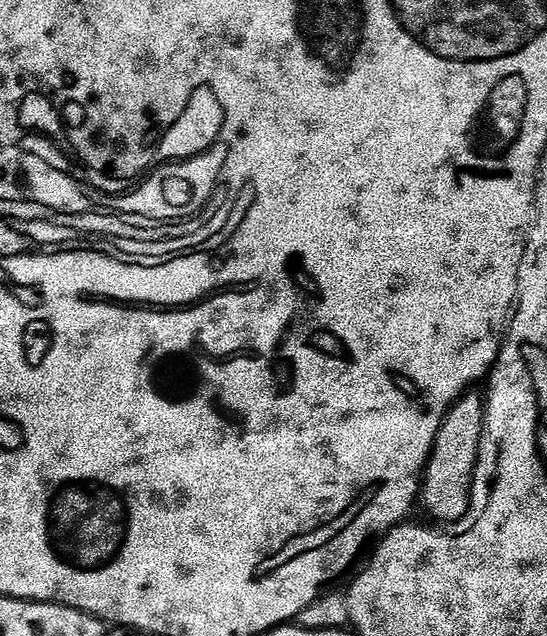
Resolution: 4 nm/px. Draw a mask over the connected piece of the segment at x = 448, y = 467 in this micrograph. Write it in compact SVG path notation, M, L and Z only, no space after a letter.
M475 392L465 393L456 402L458 408L448 411L443 424L436 435L431 458L425 468L425 477L421 483L420 502L431 519L456 518L464 512L466 490L470 480L470 470L476 454L478 435L484 430L486 404Z

